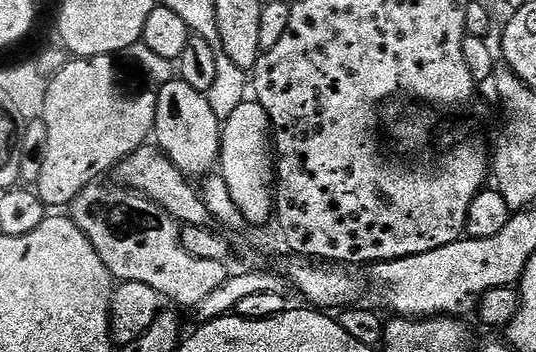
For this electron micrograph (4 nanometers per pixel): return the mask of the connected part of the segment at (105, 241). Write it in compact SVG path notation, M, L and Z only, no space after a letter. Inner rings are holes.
M107 182L93 183L75 197L69 215L92 242L116 281L145 282L145 286L153 286L164 301L172 300L180 304L175 306L187 310L194 310L209 290L217 290L217 286L225 282L228 265L193 258L193 254L183 248L180 225L160 204L124 185L103 183ZM135 220L143 221L135 228Z

